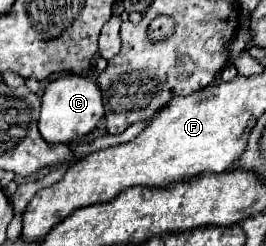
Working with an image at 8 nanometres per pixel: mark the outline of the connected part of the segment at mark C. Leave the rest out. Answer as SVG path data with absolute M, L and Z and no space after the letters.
M68 74L68 76L52 80L44 88L38 128L40 128L40 134L46 142L50 142L50 144L60 144L60 142L70 144L74 140L80 140L82 136L90 134L102 118L104 118L102 92L90 76Z

